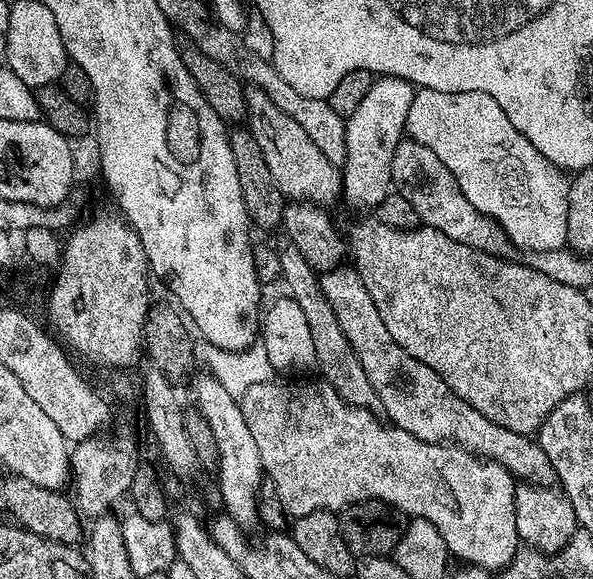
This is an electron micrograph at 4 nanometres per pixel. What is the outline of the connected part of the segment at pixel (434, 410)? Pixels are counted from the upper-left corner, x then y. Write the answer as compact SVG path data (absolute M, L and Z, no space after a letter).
M344 264L335 270L326 271L320 277L319 283L329 304L333 304L337 324L341 324L341 332L345 332L345 340L353 344L353 352L357 352L361 360L361 368L365 368L365 376L369 376L369 384L373 384L373 392L377 392L383 405L382 413L390 425L417 436L417 440L461 446L469 453L487 459L488 462L501 464L516 480L522 480L524 483L551 484L556 481L553 468L549 464L549 456L545 456L538 441L532 440L528 435L518 434L509 428L493 424L485 416L481 416L481 412L477 412L473 404L461 400L461 396L457 396L457 392L453 392L453 388L449 388L449 384L445 384L445 380L441 380L441 376L433 372L433 368L413 360L413 356L409 356L409 352L405 352L405 348L401 348L401 344L397 344L397 340L389 336L389 328L385 328L385 320L381 320L381 312L377 312L377 304L373 304L373 296L369 296L354 265Z

